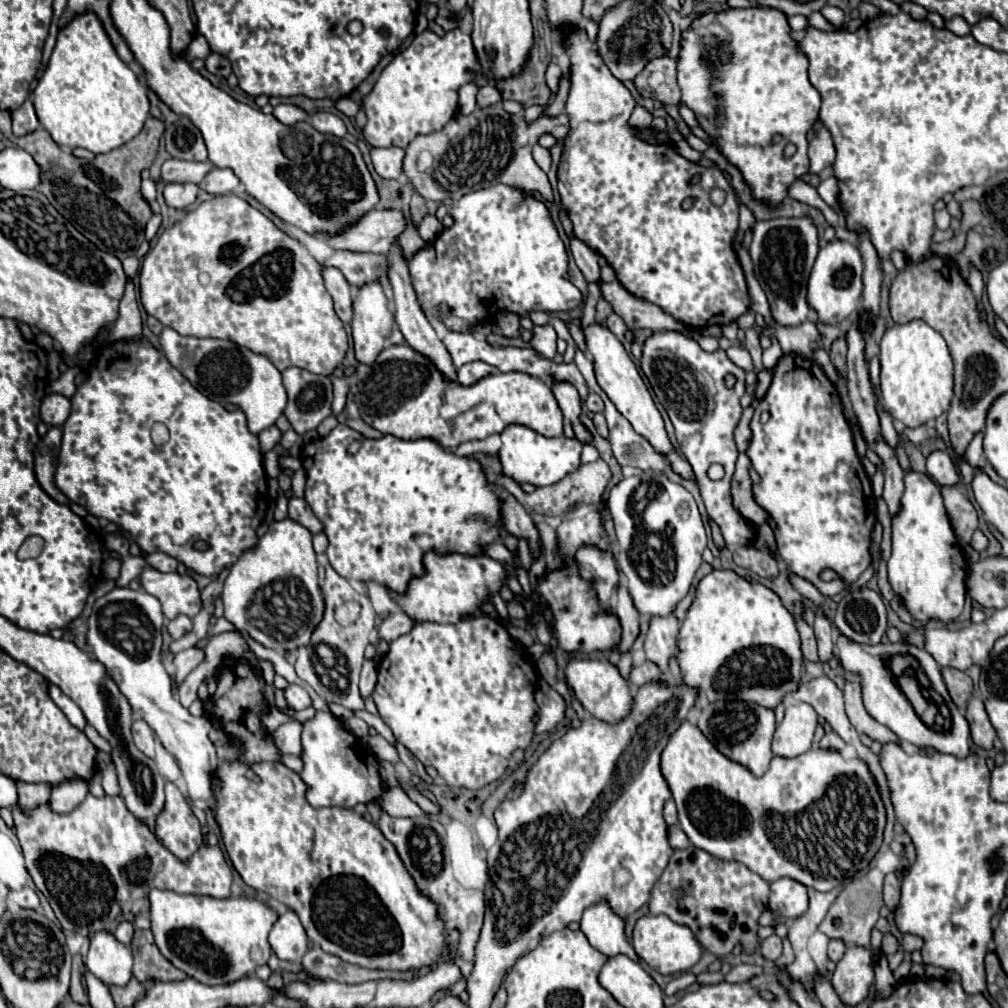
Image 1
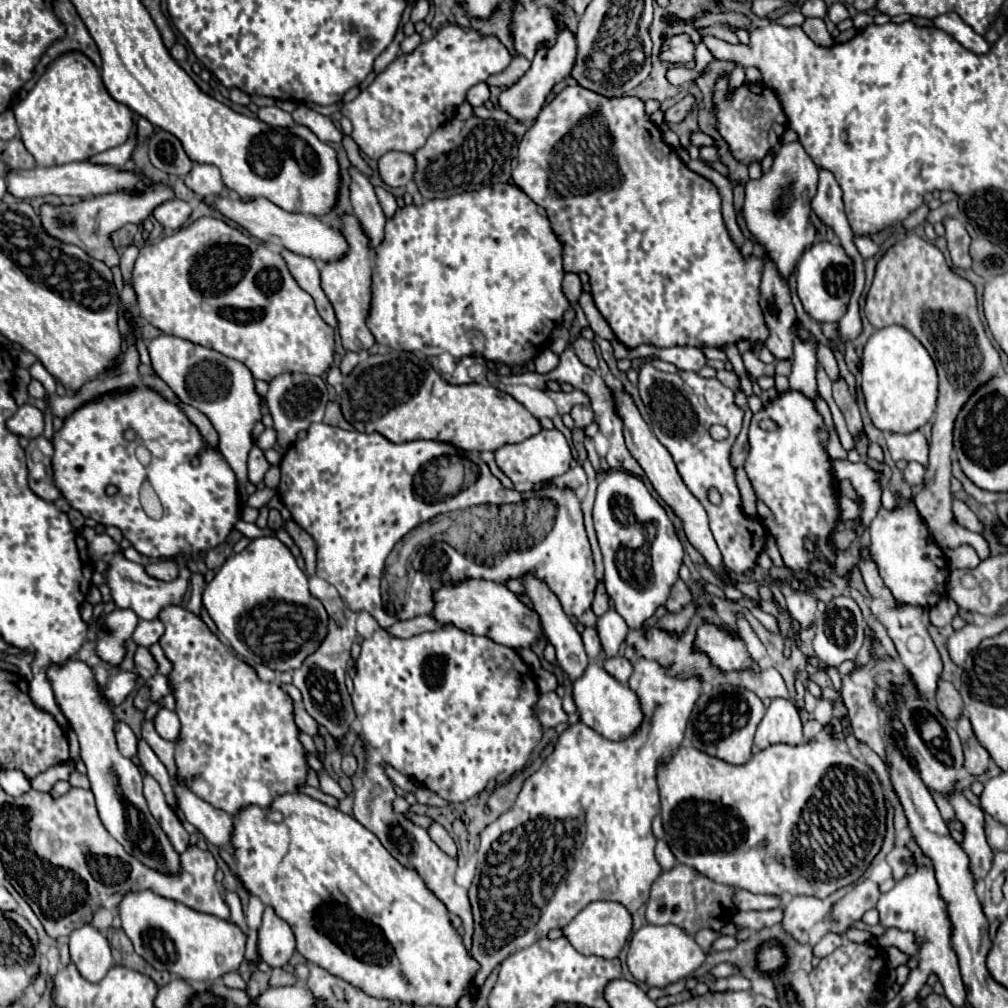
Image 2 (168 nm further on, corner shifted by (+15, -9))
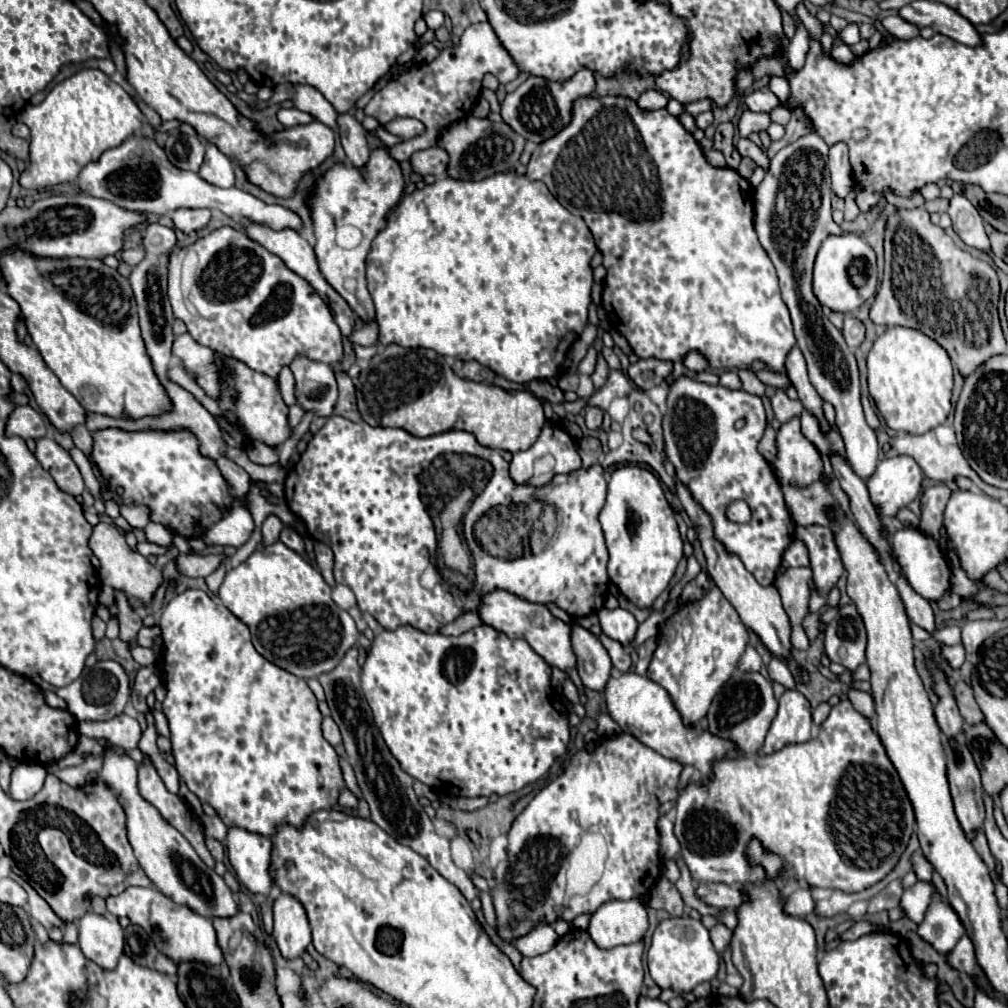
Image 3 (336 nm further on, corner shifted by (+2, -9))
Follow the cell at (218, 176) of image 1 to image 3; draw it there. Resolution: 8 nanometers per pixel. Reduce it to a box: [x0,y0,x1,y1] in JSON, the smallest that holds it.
[199,145,235,187]

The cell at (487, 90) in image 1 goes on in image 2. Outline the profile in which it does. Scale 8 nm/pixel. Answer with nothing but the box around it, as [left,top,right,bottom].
[468,83,490,107]

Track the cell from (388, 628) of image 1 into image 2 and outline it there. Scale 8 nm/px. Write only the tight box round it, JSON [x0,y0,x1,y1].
[388,615,440,637]

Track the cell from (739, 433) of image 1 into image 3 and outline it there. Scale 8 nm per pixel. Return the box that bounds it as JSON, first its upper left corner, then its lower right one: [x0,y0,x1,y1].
[759,425,777,461]

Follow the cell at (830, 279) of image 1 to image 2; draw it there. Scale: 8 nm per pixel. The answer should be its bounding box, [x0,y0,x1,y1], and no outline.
[796,241,854,323]

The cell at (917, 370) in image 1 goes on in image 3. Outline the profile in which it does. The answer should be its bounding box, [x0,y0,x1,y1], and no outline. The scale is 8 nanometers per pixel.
[867,327,964,447]

